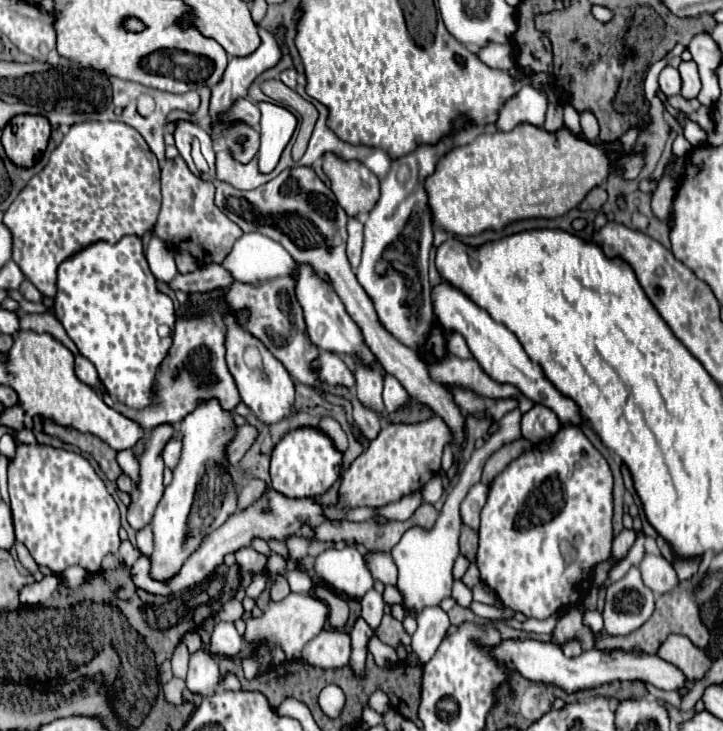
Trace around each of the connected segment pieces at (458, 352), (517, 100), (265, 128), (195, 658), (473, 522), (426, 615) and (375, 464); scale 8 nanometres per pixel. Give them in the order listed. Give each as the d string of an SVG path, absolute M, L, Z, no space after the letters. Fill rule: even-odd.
M452 333L448 339L448 351L460 359L468 359L470 357L470 349L464 341L464 337L460 333Z
M524 85L500 109L496 127L500 127L502 131L512 131L520 123L542 127L546 109L548 109L548 85L542 85L542 87Z
M258 103L258 109L262 113L258 165L262 173L270 173L276 167L280 153L290 141L298 121L288 109L274 103Z
M200 649L194 655L190 655L186 689L190 693L198 693L202 697L208 697L220 689L218 683L220 683L220 673L218 673L216 659L206 649Z
M476 483L468 491L466 499L462 501L462 521L468 527L472 527L474 531L478 531L478 527L480 527L480 511L482 511L482 507L486 503L486 497L488 497L488 485Z
M424 607L424 611L418 613L416 623L418 627L412 635L412 651L420 659L420 663L426 663L448 633L450 621L440 607Z
M438 415L416 424L389 424L370 447L344 473L340 487L342 507L382 507L420 491L440 471L444 445L452 443L452 431Z

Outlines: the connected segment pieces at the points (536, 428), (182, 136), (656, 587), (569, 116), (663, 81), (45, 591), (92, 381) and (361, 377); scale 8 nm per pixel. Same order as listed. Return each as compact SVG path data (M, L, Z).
M534 405L522 417L522 435L534 445L542 445L548 439L552 439L558 433L558 429L560 429L558 417L554 415L552 409L544 405Z
M178 121L178 123L176 123L174 137L176 137L176 147L178 147L182 159L188 163L190 171L192 171L194 175L198 175L198 177L200 177L202 173L196 169L196 165L194 165L194 161L192 161L192 157L190 157L190 149L192 149L192 139L196 139L196 137L200 139L200 143L202 143L202 153L204 153L204 157L206 157L206 161L208 161L208 165L210 165L210 171L206 173L206 179L208 179L208 181L214 181L214 179L216 179L216 175L214 175L214 149L212 149L212 139L210 139L210 135L208 135L202 127L198 127L196 123L192 123L192 121Z
M644 555L640 561L640 573L642 581L648 589L654 593L668 593L678 585L678 577L674 567L662 557L662 555Z
M564 105L564 125L566 125L568 131L572 131L572 135L586 141L586 135L580 129L580 117L578 117L578 113L576 113L576 109L572 105Z
M664 67L662 73L660 73L660 91L664 95L672 97L672 95L678 95L680 93L680 87L682 87L682 79L680 79L678 69Z
M46 575L42 581L36 581L32 585L26 585L20 593L20 603L26 605L44 605L52 593L60 587L62 577L60 575Z
M76 355L76 375L78 375L78 379L80 379L84 385L92 387L94 391L98 391L98 393L104 391L104 387L102 387L102 383L100 383L100 377L96 375L94 365L92 365L84 355Z
M356 361L356 399L376 411L378 415L384 415L384 403L382 403L382 381L384 373L380 369L368 369L360 361Z

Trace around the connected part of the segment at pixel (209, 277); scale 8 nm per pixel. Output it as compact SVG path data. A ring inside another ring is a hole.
M204 265L192 273L176 275L168 285L174 291L180 289L184 293L192 293L192 291L210 291L216 287L228 287L230 283L232 277L228 275L228 271L224 271L222 265Z

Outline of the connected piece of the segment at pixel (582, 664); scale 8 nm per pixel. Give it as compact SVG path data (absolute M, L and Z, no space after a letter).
M502 641L496 649L492 649L492 655L500 661L508 661L514 665L514 669L526 677L528 681L536 681L536 683L552 683L560 689L564 689L566 693L576 693L576 691L586 691L586 689L594 689L598 685L616 681L616 679L640 679L640 681L648 681L658 689L680 689L680 687L692 687L692 681L688 681L684 677L684 673L660 659L658 655L646 655L646 653L630 653L630 651L598 651L598 649L590 649L584 651L580 657L566 657L562 653L562 649L554 643L542 643L542 641Z

